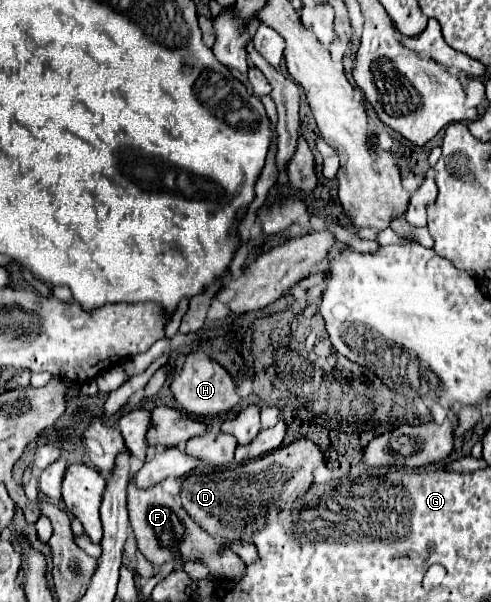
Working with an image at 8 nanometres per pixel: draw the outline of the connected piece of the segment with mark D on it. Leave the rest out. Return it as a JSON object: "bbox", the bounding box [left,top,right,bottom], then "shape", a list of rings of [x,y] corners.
{"bbox":[181,439,323,541],"shape":[[[307,439],[293,441],[287,447],[275,449],[271,455],[247,461],[241,465],[225,465],[219,469],[211,469],[205,473],[191,473],[181,483],[181,505],[187,509],[187,513],[215,539],[227,539],[227,541],[239,541],[239,539],[251,539],[251,533],[259,531],[261,523],[267,523],[269,507],[279,503],[287,503],[293,497],[303,495],[313,485],[313,471],[323,463],[323,451]]]}

